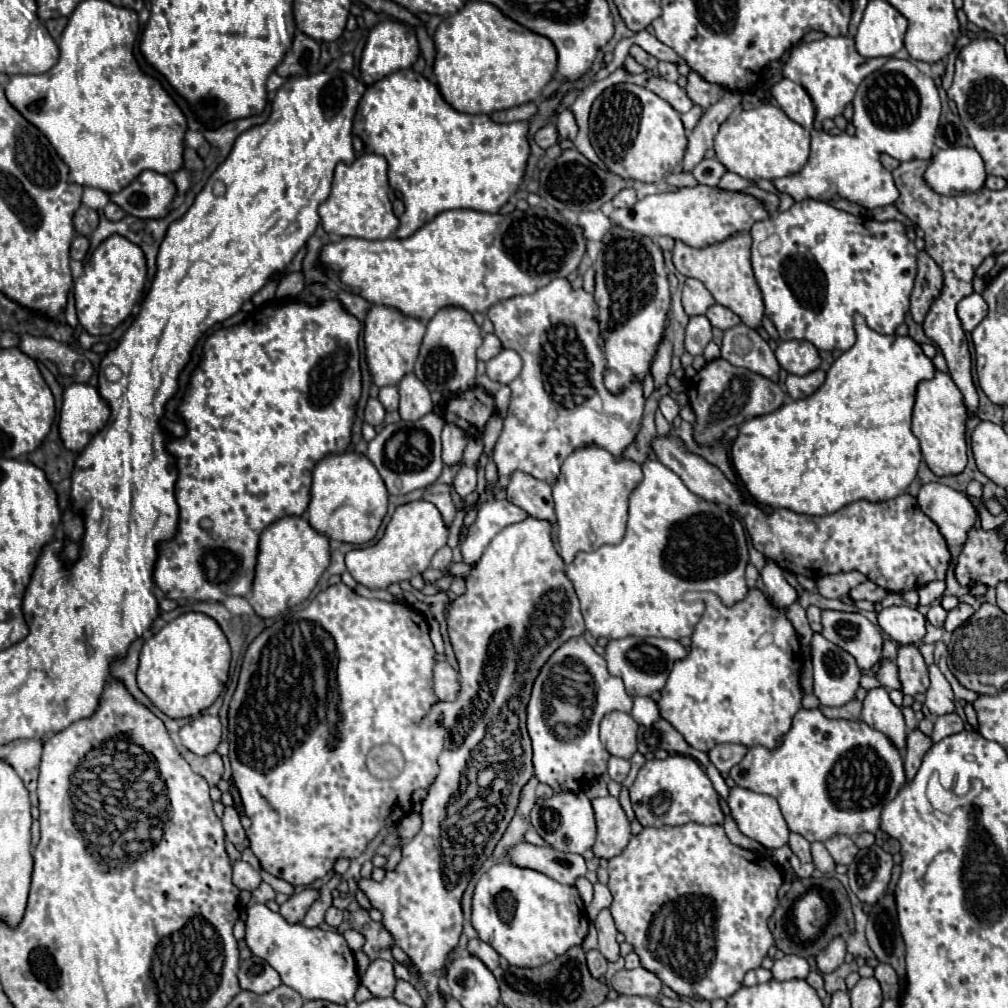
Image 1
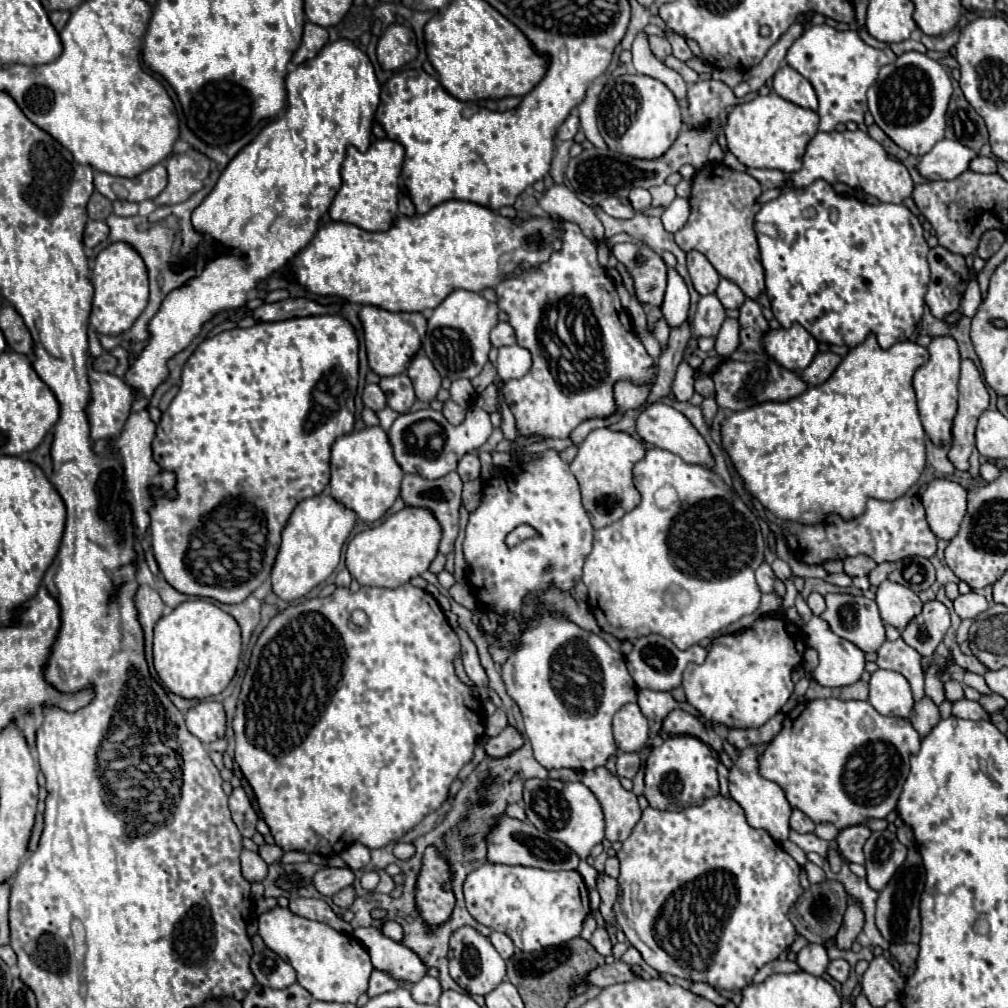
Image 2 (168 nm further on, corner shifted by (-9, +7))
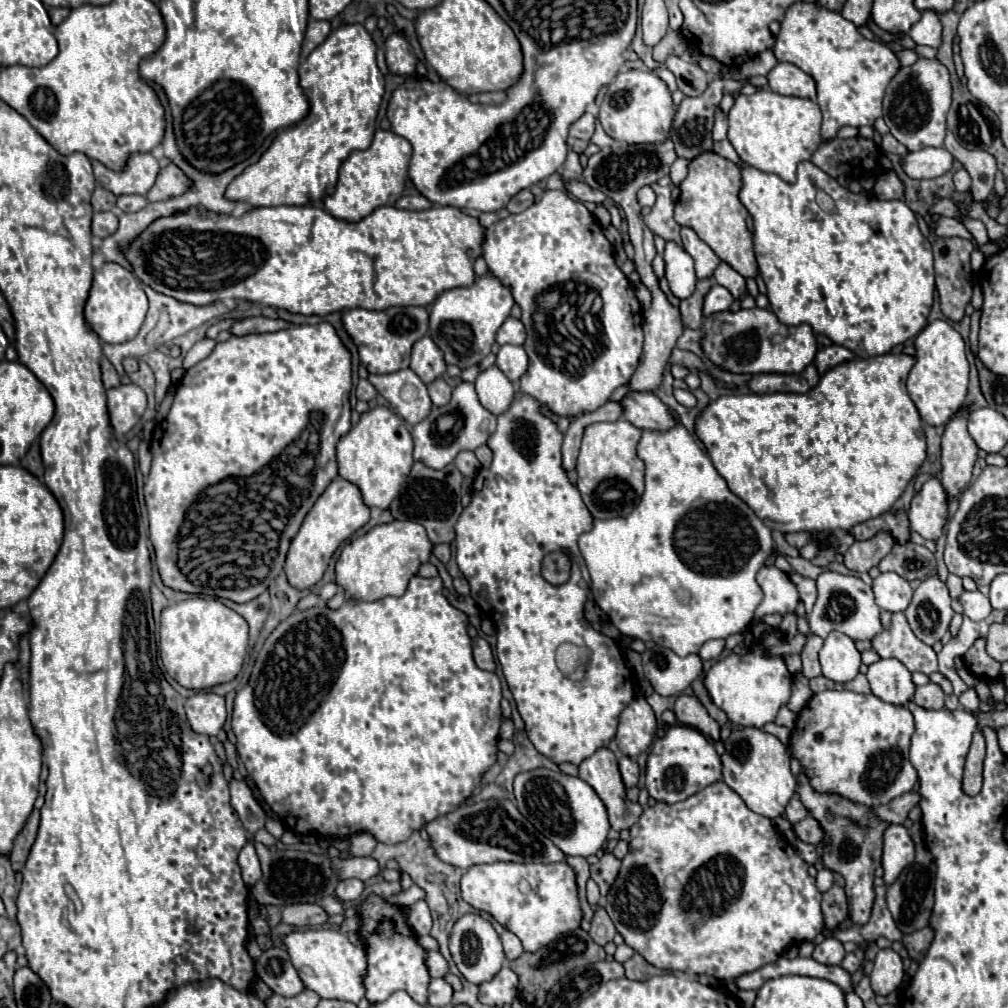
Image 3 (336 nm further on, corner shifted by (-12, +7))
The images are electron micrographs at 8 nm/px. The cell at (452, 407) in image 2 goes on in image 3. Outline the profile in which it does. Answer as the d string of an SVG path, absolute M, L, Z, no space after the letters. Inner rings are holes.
M443 378L431 382L427 388L429 388L429 396L435 406L447 406L451 402L451 388L447 386Z

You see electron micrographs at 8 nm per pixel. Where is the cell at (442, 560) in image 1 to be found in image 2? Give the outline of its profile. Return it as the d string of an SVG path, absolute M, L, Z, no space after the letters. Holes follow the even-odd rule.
M450 472L442 478L436 478L436 480L426 480L422 476L416 476L416 474L404 474L404 480L402 480L402 490L400 490L400 498L404 500L406 506L414 506L414 508L426 508L430 510L440 528L442 528L442 540L440 540L440 552L442 554L450 554L454 550L454 540L458 536L458 516L460 516L460 492L462 492L462 480L458 476L458 472Z

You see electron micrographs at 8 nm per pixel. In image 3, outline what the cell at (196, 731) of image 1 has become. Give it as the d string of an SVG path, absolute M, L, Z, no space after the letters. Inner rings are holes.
M197 692L185 702L187 720L197 734L217 736L227 720L225 698L213 692Z

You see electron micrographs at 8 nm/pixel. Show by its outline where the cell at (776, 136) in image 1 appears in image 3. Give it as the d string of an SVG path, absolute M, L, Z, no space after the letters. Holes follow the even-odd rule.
M757 90L751 96L737 96L729 110L729 142L743 162L773 172L787 182L795 182L797 164L809 160L821 142L822 112L817 102L807 98L781 96L771 90Z

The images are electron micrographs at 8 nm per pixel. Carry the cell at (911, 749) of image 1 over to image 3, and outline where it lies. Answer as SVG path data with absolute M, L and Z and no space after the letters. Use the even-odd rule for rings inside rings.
M929 682L925 686L917 686L915 688L913 702L917 706L925 708L925 710L941 710L943 704L945 704L945 694L943 694L943 690L937 684Z

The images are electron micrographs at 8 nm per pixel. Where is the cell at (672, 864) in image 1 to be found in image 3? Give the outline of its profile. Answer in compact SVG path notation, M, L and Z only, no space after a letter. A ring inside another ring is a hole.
M715 782L683 802L677 804L657 802L655 806L643 810L639 822L633 824L629 830L629 852L621 860L621 870L615 884L609 890L605 910L611 916L617 932L625 938L625 944L631 946L635 952L639 952L649 964L661 970L683 972L691 978L699 974L707 974L717 980L737 980L743 974L755 972L765 964L775 962L789 946L797 946L801 942L813 940L823 930L823 916L819 904L821 904L821 892L815 888L815 878L807 874L807 862L793 850L787 838L773 828L769 818L751 812L747 804L741 800L741 796L735 794L725 782Z

